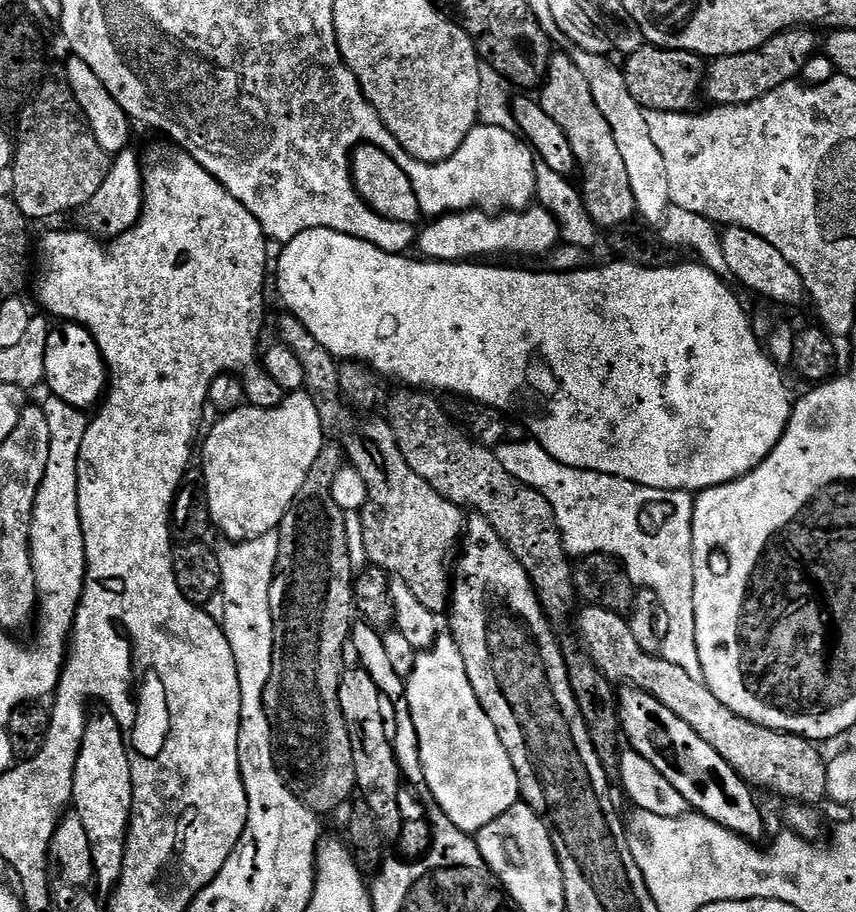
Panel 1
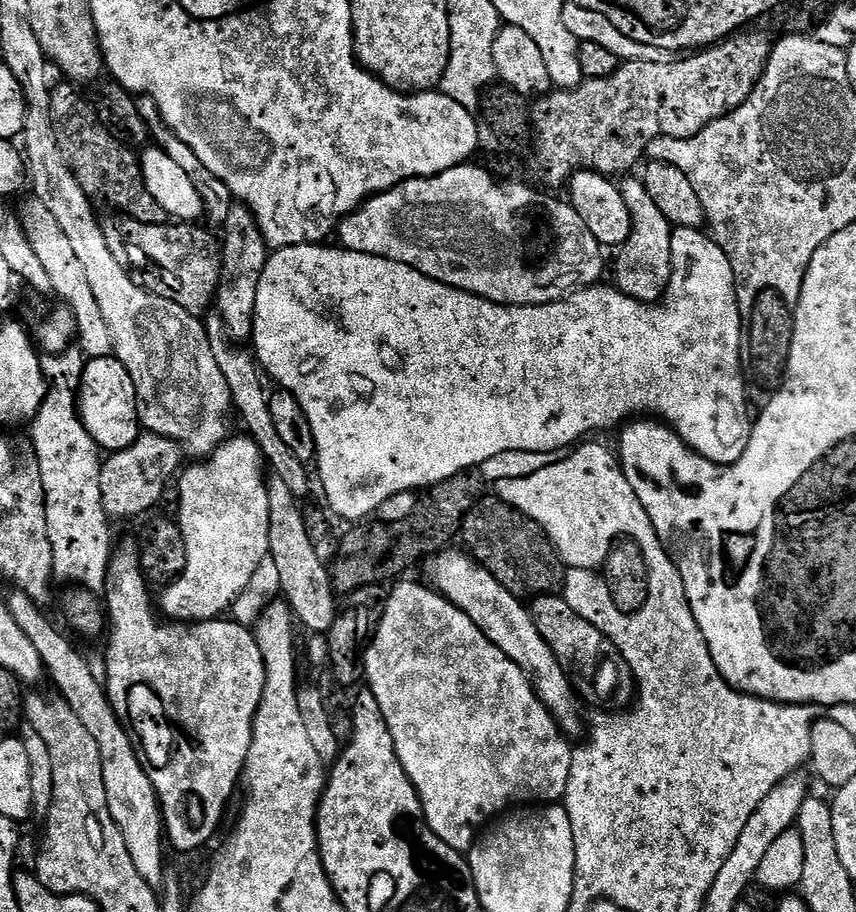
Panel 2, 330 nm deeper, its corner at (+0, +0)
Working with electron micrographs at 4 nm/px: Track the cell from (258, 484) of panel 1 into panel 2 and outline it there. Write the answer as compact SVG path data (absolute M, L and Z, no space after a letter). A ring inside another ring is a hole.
M235 436L214 449L211 456L193 463L193 468L185 467L179 473L178 523L186 546L186 566L184 573L158 596L159 611L169 621L199 622L223 617L238 594L246 590L246 582L254 578L254 570L269 559L266 461L251 436Z

